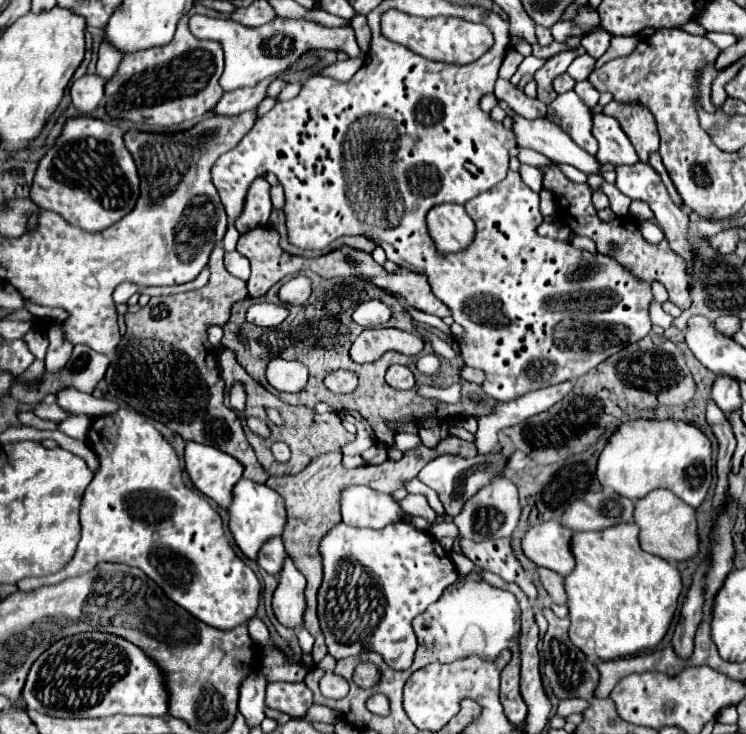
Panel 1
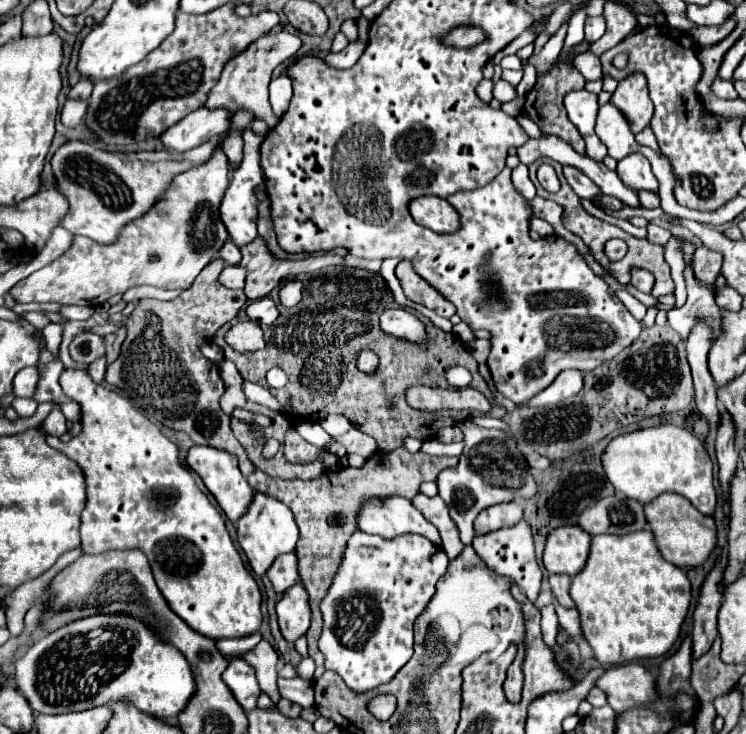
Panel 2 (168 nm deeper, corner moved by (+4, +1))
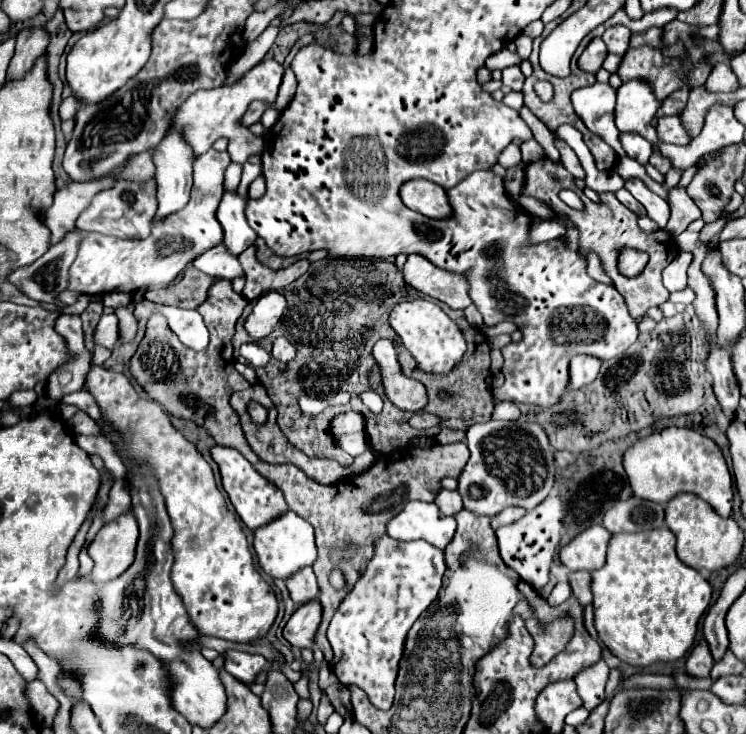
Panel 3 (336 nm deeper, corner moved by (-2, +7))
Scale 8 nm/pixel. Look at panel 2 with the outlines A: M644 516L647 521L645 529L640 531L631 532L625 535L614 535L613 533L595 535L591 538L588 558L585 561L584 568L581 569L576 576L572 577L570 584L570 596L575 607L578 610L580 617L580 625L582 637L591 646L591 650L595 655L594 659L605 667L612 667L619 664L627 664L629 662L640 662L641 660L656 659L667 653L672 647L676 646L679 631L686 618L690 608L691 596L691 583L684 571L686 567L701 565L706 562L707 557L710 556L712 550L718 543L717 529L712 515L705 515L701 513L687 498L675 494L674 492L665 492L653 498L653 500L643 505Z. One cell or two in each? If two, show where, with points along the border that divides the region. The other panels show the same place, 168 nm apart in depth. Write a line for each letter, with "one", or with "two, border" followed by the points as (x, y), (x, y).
A: two, border (647, 526), (662, 557), (683, 569)

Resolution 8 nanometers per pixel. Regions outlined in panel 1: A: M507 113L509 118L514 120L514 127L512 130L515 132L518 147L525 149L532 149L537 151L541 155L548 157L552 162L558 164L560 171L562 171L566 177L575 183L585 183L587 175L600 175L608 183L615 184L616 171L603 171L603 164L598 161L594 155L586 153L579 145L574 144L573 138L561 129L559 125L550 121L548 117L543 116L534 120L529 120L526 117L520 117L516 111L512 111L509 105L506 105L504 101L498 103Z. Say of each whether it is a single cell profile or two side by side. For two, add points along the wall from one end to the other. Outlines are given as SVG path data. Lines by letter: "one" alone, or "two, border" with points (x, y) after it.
A: two, border (558, 164), (566, 163), (572, 165), (586, 175)

